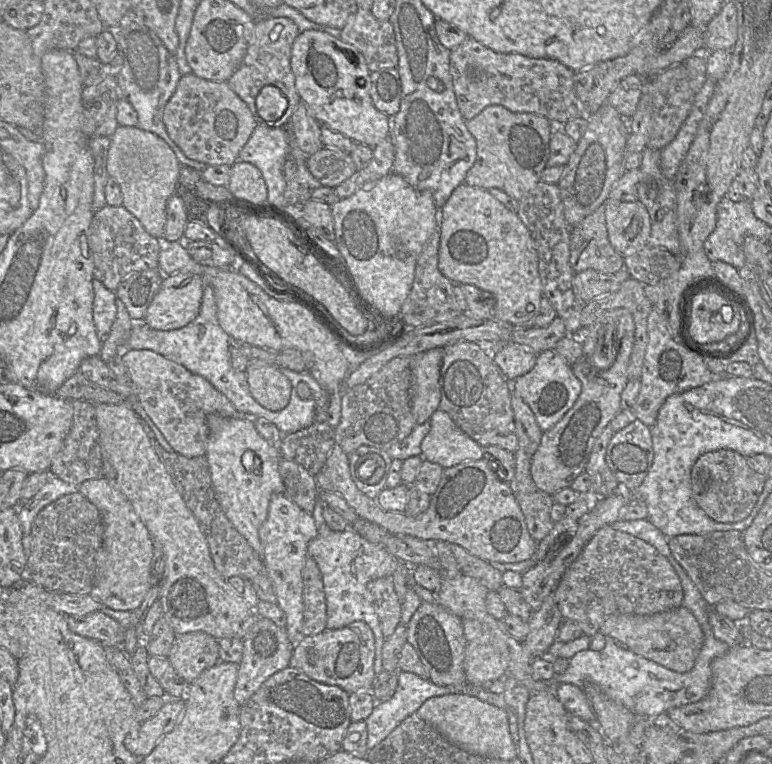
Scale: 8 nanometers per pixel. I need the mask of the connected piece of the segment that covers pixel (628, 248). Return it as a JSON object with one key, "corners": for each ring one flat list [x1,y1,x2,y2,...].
{"corners":[[608,199,604,207,609,241,618,253,625,257,647,245,651,221,640,201]]}

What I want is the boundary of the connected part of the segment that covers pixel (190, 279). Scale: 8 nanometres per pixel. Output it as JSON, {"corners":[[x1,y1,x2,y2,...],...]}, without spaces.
{"corners":[[189,272,165,276,143,317,155,330,174,330,193,321,200,309,203,279]]}

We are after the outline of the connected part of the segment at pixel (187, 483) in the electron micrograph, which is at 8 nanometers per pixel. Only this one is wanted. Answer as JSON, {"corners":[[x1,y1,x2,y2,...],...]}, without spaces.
{"corners":[[142,420,141,425,156,455,170,475,186,506,197,519,206,537,214,566,220,575,226,580,233,576,240,576,243,579,247,579,251,581,259,600,277,603,271,580,261,557,226,517,216,499,206,456,187,458,176,452,168,452,161,447,151,428]]}

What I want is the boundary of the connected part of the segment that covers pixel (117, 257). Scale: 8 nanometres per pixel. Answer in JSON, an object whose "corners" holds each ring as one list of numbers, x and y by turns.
{"corners":[[105,205,94,213,88,229,88,245,94,262,93,277,111,291,134,272,158,268,161,239,147,233,140,221,122,205]]}

